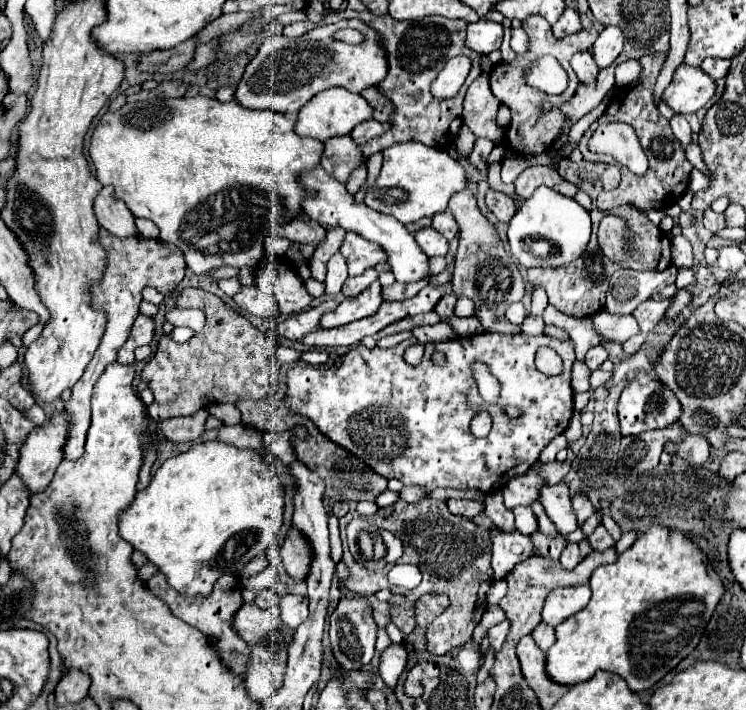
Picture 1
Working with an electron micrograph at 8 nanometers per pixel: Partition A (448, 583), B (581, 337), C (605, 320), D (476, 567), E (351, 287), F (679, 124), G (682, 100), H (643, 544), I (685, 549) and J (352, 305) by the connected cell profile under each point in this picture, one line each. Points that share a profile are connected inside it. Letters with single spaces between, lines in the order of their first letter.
A D
B
C
E
F
G
H I
J

